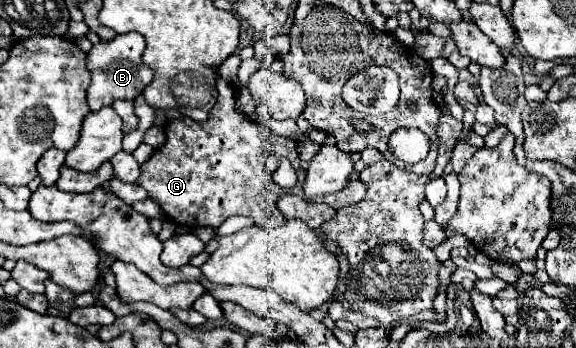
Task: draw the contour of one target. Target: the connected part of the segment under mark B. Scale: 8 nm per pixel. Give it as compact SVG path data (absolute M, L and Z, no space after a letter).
M139 33L117 35L111 41L101 41L87 53L87 67L91 71L91 85L87 89L87 103L91 111L111 105L115 99L135 99L153 81L153 71L141 63L145 51L145 37Z

